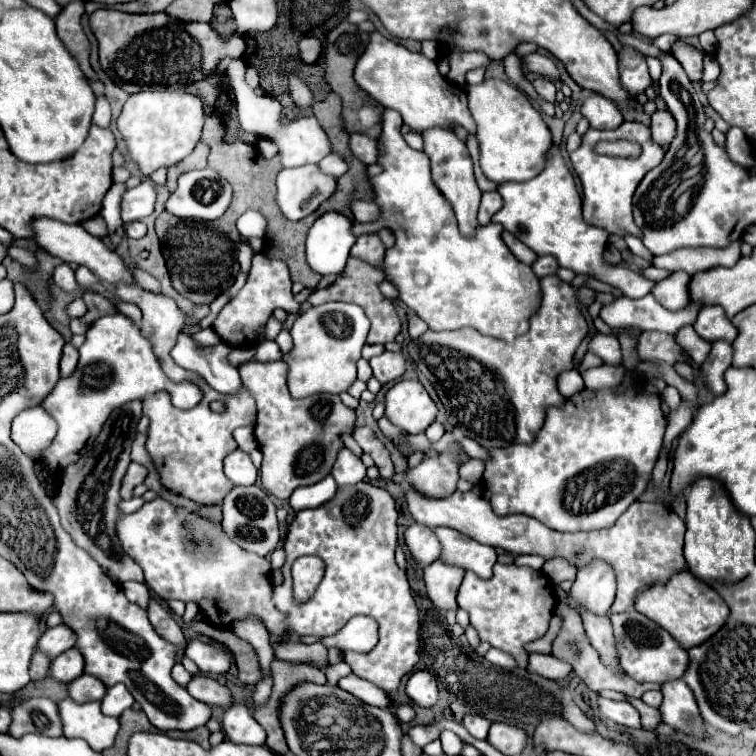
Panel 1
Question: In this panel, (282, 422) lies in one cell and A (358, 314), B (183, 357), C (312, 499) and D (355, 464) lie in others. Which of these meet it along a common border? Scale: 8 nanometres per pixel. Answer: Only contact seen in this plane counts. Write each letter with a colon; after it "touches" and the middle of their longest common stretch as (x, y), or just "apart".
A: touches (305, 396)
B: touches (239, 375)
C: touches (307, 485)
D: touches (335, 460)

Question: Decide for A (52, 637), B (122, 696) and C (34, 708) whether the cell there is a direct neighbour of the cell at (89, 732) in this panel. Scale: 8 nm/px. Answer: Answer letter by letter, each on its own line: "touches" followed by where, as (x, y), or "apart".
A: apart
B: touches (106, 714)
C: touches (60, 719)

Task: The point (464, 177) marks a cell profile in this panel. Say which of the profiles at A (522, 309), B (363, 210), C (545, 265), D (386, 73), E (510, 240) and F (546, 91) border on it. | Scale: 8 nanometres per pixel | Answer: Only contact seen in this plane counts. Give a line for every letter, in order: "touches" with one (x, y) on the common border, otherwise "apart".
A: touches (447, 200)
B: apart
C: apart
D: touches (439, 127)
E: apart
F: apart

